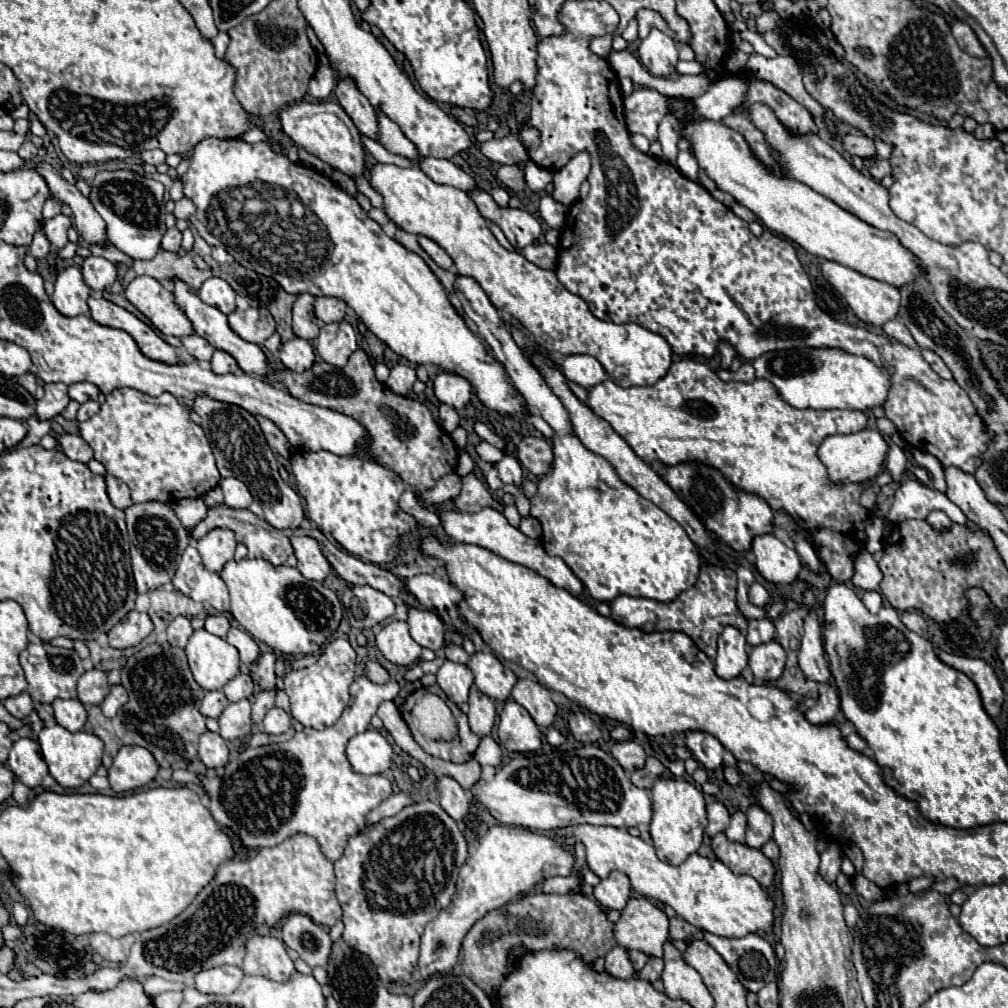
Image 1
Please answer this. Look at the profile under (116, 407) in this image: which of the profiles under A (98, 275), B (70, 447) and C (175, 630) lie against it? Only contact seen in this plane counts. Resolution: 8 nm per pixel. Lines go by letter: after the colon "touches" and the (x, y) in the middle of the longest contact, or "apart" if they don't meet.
A: apart
B: touches (88, 445)
C: apart

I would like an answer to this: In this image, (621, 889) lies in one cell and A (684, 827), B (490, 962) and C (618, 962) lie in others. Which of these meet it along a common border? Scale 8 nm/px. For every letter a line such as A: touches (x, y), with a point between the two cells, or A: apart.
A: apart
B: touches (599, 903)
C: apart

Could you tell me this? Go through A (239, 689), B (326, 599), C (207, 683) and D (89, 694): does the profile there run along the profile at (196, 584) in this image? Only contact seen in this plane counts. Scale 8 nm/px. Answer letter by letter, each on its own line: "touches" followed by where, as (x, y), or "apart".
A: apart
B: touches (227, 591)
C: apart
D: apart

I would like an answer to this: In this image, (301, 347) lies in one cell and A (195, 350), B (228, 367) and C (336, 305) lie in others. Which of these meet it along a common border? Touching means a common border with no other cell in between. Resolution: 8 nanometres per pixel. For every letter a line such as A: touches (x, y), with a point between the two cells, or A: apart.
A: apart
B: apart
C: apart

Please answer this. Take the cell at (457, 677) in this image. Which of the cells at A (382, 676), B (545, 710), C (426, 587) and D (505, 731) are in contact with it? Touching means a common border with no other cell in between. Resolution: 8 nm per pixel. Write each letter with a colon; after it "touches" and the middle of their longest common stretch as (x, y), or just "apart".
A: apart
B: apart
C: apart
D: apart

